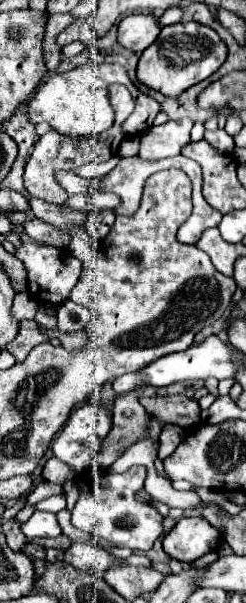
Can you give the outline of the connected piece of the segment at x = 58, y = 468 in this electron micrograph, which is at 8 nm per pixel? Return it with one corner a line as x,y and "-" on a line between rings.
51,457
51,459
45,463
45,467
43,467
43,471
41,471
41,477
43,477
45,481
49,481
49,483
65,483
65,481
69,481
69,479
75,479
75,471
73,471
67,463
59,461
57,457

